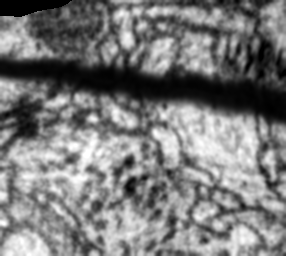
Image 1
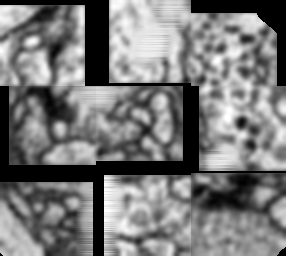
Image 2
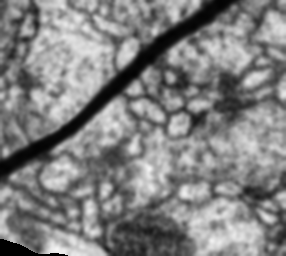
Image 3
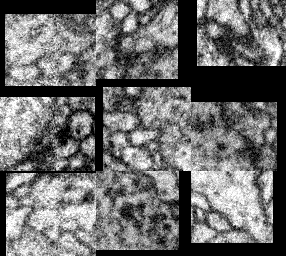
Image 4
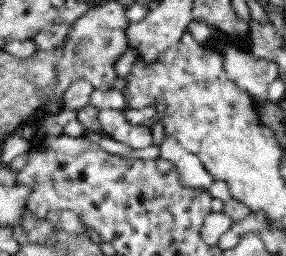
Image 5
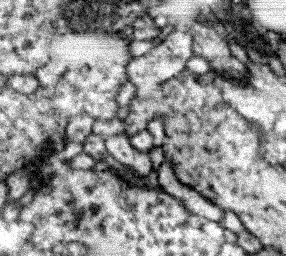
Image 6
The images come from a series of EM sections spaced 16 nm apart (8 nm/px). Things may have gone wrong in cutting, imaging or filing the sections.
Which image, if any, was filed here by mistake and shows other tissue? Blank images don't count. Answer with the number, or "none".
none

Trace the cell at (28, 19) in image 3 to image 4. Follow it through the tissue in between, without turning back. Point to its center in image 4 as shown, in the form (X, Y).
(268, 181)

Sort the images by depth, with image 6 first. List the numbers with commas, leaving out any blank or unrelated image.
6, 2, 5, 4, 1, 3

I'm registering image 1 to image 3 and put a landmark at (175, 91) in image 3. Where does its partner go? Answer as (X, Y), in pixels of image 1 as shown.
(85, 107)

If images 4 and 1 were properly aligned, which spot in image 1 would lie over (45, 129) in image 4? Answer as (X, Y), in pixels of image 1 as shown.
(35, 87)

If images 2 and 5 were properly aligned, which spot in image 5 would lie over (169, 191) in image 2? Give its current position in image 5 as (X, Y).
(86, 80)

